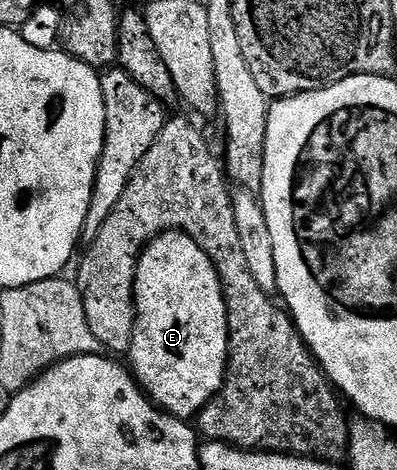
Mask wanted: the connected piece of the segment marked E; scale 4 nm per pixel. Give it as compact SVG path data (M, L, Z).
M163 231L160 235L155 235L144 248L144 252L140 254L134 277L134 297L136 298L136 324L132 334L132 347L126 352L127 358L132 358L130 370L148 398L160 410L167 411L176 419L195 420L200 410L224 390L224 375L228 371L228 302L224 300L224 286L220 280L220 274L216 272L214 261L200 248L198 241L194 241L194 237L190 237L184 231Z

